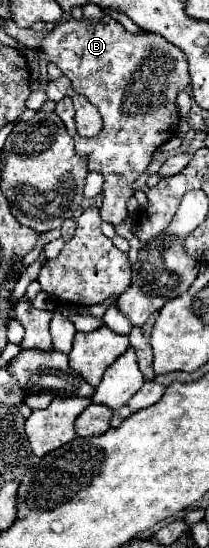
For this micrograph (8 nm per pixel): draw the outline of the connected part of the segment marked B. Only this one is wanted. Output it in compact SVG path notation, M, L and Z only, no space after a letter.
M105 17L103 21L69 19L63 23L57 23L57 27L41 41L41 49L47 53L49 61L53 61L63 71L63 75L71 79L73 89L79 95L85 95L89 103L93 103L103 117L101 133L97 137L87 139L87 137L77 135L75 131L75 109L71 105L71 99L65 97L57 103L57 115L63 119L69 135L73 137L77 153L87 157L87 169L97 171L105 177L101 219L111 225L121 225L123 221L129 219L127 201L133 197L131 183L147 169L147 165L151 163L153 151L157 151L165 141L169 141L169 137L173 137L179 127L179 113L177 113L175 97L181 89L187 89L187 85L191 83L185 55L179 47L175 47L173 43L165 41L163 37L155 33L133 35L125 31L125 27L111 17Z

